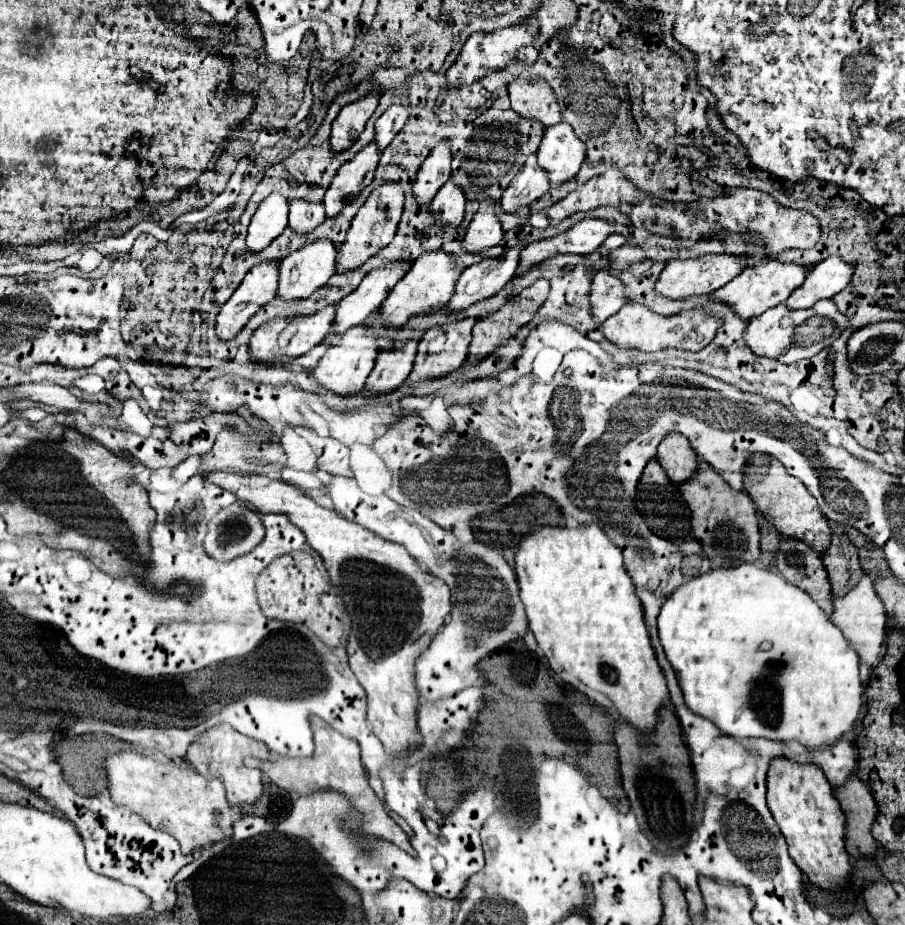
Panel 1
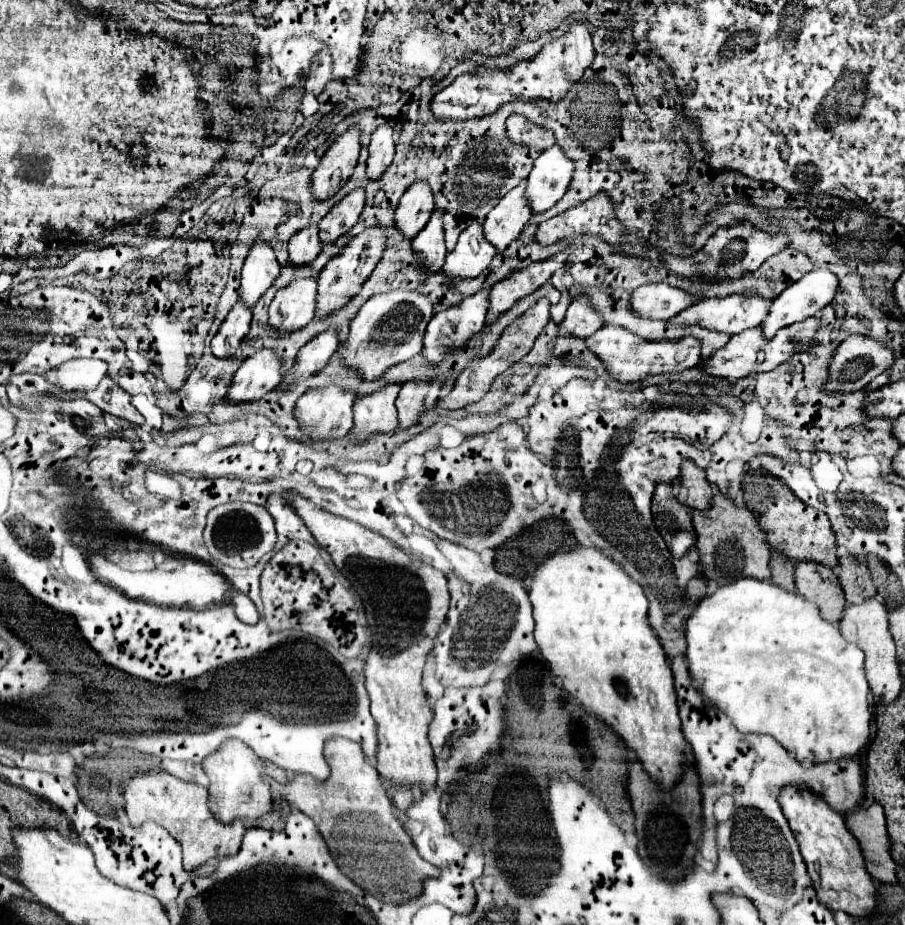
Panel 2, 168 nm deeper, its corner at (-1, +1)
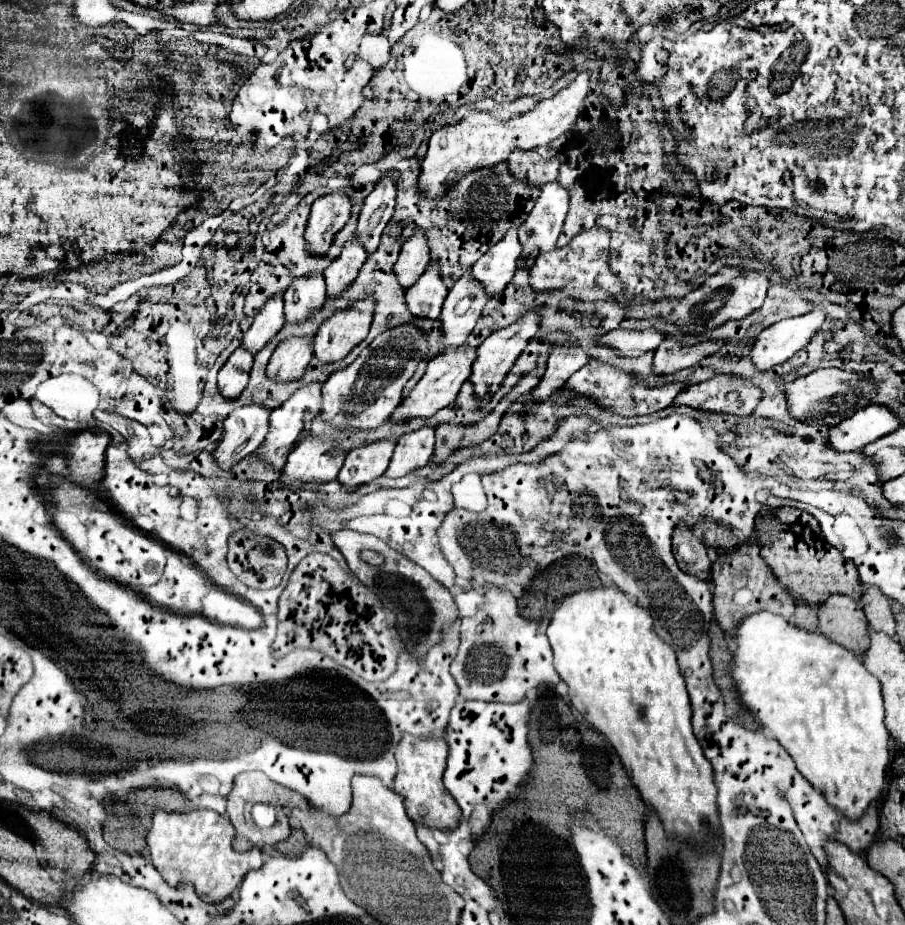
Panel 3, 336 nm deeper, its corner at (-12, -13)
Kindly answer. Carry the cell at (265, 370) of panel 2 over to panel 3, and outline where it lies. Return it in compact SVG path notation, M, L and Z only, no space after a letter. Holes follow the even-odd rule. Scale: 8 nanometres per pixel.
M245 404L235 408L223 428L223 438L215 450L215 458L223 468L231 468L247 454L255 452L269 434L269 408L261 404Z

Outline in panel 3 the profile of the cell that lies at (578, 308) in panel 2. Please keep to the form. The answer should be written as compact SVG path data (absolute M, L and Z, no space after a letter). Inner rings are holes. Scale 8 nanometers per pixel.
M553 346L553 352L547 360L545 376L541 378L541 384L533 388L533 400L545 400L553 394L553 390L561 388L569 376L573 376L579 368L583 368L589 362L587 352L581 346Z

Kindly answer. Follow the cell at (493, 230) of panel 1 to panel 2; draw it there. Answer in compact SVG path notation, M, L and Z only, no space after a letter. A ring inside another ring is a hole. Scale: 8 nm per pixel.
M472 222L460 234L456 248L446 256L442 270L446 270L448 282L476 278L488 268L494 256L494 248L482 238L482 224Z

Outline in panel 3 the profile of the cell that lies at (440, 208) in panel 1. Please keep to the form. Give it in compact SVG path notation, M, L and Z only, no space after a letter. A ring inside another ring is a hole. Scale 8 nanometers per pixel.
M435 260L427 266L427 270L417 280L417 284L413 284L413 288L407 290L407 294L405 294L407 308L411 310L413 316L439 318L447 292L449 290L439 272L439 262Z

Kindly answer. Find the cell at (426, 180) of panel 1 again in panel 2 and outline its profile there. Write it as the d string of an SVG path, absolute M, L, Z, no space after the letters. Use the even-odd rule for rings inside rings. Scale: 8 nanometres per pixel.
M414 182L398 202L394 212L394 226L400 230L400 234L412 240L422 230L422 226L426 226L432 210L434 200L430 188L424 182Z

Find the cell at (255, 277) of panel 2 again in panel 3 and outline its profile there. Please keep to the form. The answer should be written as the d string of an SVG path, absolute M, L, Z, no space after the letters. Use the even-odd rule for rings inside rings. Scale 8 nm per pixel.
M277 292L265 300L265 304L259 308L259 312L253 318L253 324L249 326L247 334L243 336L243 348L257 354L275 332L281 330L285 322L283 314L283 292Z

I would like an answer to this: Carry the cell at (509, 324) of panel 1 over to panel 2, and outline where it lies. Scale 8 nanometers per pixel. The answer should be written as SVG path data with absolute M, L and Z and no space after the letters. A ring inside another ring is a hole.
M540 298L534 308L530 308L522 318L514 320L512 326L506 328L506 332L504 332L502 338L498 340L496 348L494 348L486 358L482 358L482 360L470 360L470 368L466 368L466 370L458 376L456 386L452 388L452 392L446 394L444 398L440 398L440 400L438 400L438 406L444 408L444 410L458 410L458 408L464 408L464 406L468 406L468 404L472 404L472 402L482 400L482 396L490 390L494 378L496 378L498 374L502 374L502 370L508 370L512 364L520 362L520 360L532 350L536 338L540 336L542 328L544 328L546 322L550 320L548 308L550 308L550 302L548 302L546 298Z

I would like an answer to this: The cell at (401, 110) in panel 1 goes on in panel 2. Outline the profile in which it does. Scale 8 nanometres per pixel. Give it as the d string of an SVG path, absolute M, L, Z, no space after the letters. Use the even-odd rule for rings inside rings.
M382 124L372 134L372 142L368 148L370 156L366 162L366 174L370 180L380 180L394 158L394 130L388 124Z

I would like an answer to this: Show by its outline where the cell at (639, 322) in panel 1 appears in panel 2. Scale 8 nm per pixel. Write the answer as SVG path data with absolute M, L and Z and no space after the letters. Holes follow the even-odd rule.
M604 326L586 338L586 348L596 354L604 362L606 372L622 384L634 384L656 374L678 374L700 362L700 346L696 338L682 338L678 342L642 342L636 334L616 326Z

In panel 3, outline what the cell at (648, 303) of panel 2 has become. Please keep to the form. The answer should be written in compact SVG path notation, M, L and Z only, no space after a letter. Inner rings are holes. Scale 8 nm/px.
M617 328L617 330L601 336L599 344L617 348L621 352L621 356L639 356L647 350L655 350L663 342L663 338L665 338L665 334L655 328L645 328L645 330Z

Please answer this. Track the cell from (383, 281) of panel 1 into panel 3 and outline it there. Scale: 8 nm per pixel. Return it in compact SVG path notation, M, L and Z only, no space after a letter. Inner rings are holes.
M315 380L315 382L309 382L305 384L303 388L295 390L291 394L291 398L281 404L281 408L273 408L271 410L271 416L269 416L269 436L263 440L261 448L257 450L257 456L265 458L275 470L283 470L285 466L285 460L287 460L287 454L311 432L311 420L319 414L321 410L321 400L323 400L323 380Z

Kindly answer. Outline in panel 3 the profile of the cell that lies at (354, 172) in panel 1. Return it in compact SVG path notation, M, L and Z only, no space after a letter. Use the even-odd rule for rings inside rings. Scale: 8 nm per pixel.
M351 236L349 244L345 244L345 248L341 248L341 254L325 270L327 294L335 296L335 294L343 292L355 280L365 258L367 258L365 248L361 248L361 244L357 244L357 236Z

